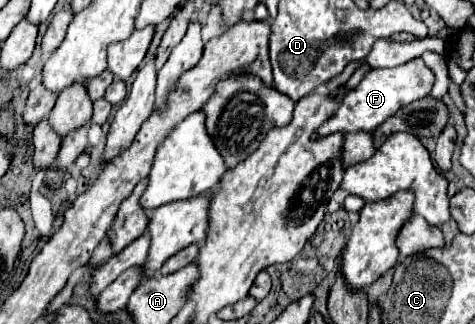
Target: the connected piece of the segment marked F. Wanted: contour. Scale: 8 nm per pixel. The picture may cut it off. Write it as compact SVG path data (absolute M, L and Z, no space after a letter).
M412 59L412 61L406 61L404 65L398 65L392 69L372 69L360 81L358 87L350 89L344 95L340 109L336 111L336 115L330 121L326 121L318 129L318 135L328 135L334 131L342 131L342 133L374 131L388 117L392 117L392 113L396 113L400 107L426 97L432 91L432 85L434 85L434 73L424 65L422 59Z

